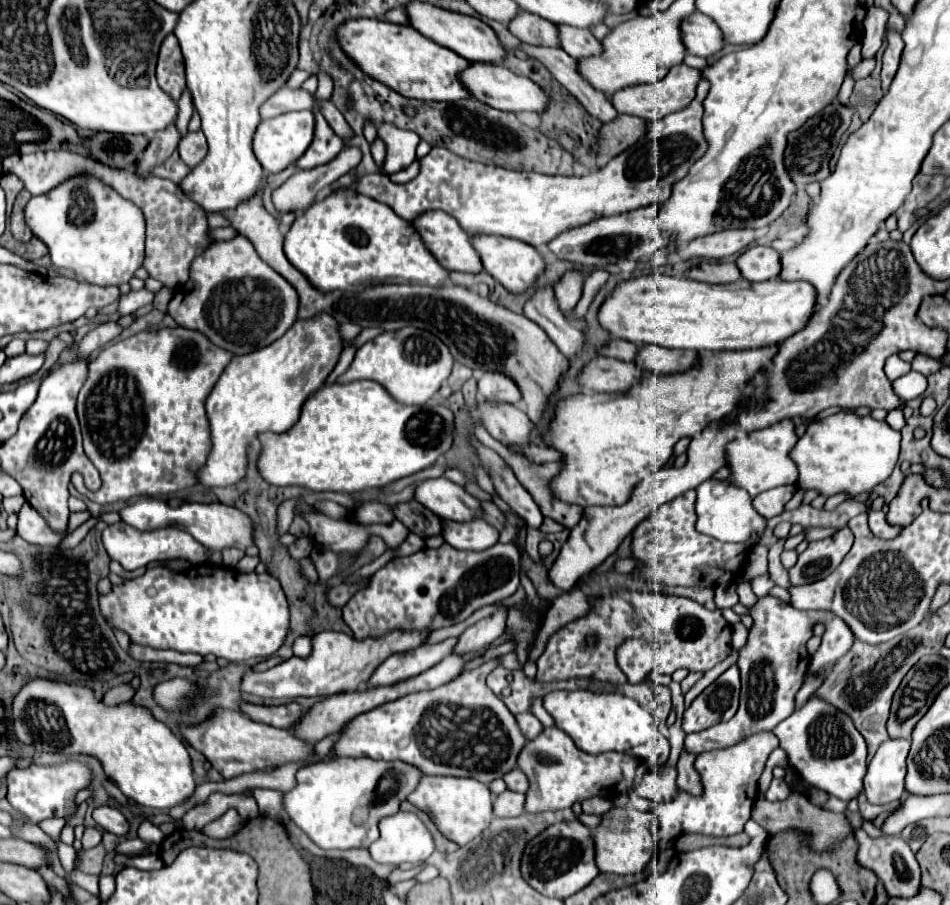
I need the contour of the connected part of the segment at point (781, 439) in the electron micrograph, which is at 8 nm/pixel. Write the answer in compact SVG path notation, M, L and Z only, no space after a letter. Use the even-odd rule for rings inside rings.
M792 419L778 421L766 429L752 431L746 437L740 437L728 443L728 465L732 467L730 481L750 493L750 497L760 495L762 491L780 487L780 485L794 485L798 479L796 463L790 459L790 449L796 445L796 425Z

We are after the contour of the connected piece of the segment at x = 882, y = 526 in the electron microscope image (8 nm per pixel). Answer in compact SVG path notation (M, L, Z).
M870 509L870 511L868 511L868 525L870 525L870 531L872 531L874 535L882 537L882 539L892 539L892 537L896 537L896 535L900 533L898 527L890 527L890 525L886 523L882 511Z

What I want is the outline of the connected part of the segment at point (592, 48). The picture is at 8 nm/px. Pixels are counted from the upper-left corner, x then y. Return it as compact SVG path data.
M556 25L560 27L560 47L574 59L582 59L588 55L598 55L602 51L600 41L580 27L568 27L568 25Z

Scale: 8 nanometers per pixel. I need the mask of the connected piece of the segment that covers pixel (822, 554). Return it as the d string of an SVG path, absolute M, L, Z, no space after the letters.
M848 527L840 529L834 537L812 541L808 549L798 557L798 563L790 569L792 585L806 585L828 577L844 559L854 543L854 535Z

